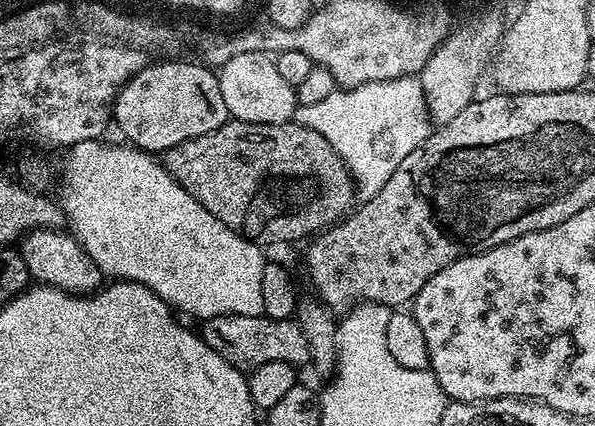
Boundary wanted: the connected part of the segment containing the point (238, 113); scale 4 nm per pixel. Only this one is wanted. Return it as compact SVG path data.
M264 51L234 53L218 71L218 82L227 114L242 122L282 125L291 120L297 109L297 90L285 82L276 70L273 58Z

